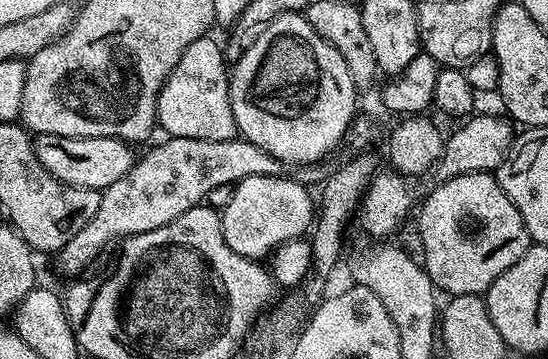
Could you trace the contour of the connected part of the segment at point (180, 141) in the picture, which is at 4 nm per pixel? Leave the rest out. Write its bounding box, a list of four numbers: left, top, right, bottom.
[54,137,282,279]

